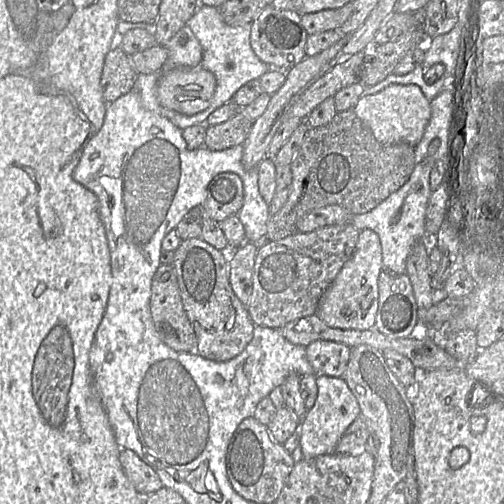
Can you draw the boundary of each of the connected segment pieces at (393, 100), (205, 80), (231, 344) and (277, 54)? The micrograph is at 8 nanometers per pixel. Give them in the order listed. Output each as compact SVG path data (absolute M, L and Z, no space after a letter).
M391 84L375 94L361 96L353 111L383 145L407 143L416 146L431 117L430 100L415 84Z
M200 65L178 67L159 79L156 96L167 109L183 115L195 115L209 107L215 88L215 76Z
M201 237L183 240L174 251L173 267L185 313L197 338L195 352L217 362L239 355L252 340L256 325L231 288L226 251L217 250Z
M268 6L251 23L250 45L256 56L271 69L287 71L306 57L307 36L301 14Z

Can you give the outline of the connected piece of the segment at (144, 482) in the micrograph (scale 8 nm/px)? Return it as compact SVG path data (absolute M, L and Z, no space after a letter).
M121 449L119 462L135 490L143 497L163 487L154 469L141 460L134 451Z

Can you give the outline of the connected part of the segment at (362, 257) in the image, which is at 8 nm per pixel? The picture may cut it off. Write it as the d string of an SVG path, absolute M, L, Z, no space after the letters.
M371 229L360 230L352 256L322 295L315 315L332 328L355 330L373 328L378 310L378 278L382 265L379 236Z

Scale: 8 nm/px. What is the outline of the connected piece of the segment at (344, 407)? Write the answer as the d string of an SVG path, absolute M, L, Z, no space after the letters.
M316 375L317 398L313 407L307 410L300 424L300 446L304 458L312 458L326 454L336 454L336 446L343 433L361 414L360 406L343 377Z

